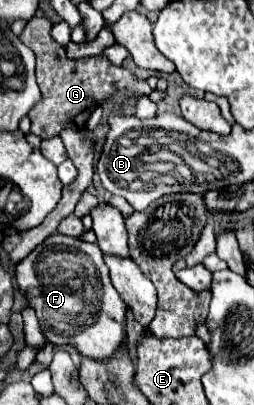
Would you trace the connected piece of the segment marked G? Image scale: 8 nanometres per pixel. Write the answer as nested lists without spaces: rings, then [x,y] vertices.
[[[32,18],[20,34],[20,40],[36,54],[36,78],[42,92],[42,100],[36,102],[36,106],[28,114],[32,120],[32,134],[40,136],[42,140],[58,136],[70,122],[72,126],[76,126],[76,120],[88,118],[92,108],[98,106],[98,102],[110,98],[116,88],[126,88],[126,98],[134,94],[148,96],[152,92],[152,88],[144,80],[138,80],[130,70],[122,66],[114,66],[104,54],[68,60],[66,50],[52,40],[50,28],[52,24],[46,18]]]

